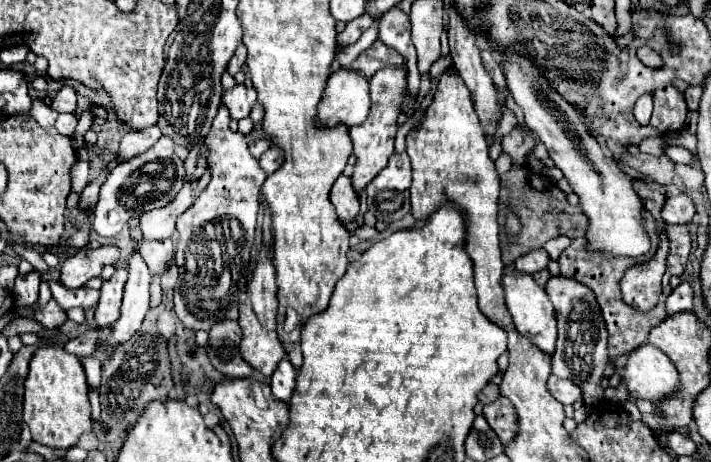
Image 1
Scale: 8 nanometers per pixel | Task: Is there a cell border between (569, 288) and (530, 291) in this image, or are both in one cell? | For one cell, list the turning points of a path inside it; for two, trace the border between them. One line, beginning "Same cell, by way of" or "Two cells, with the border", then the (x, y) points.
Two cells, with the border (544, 287), (552, 306), (555, 308), (558, 327), (555, 350), (550, 354)

